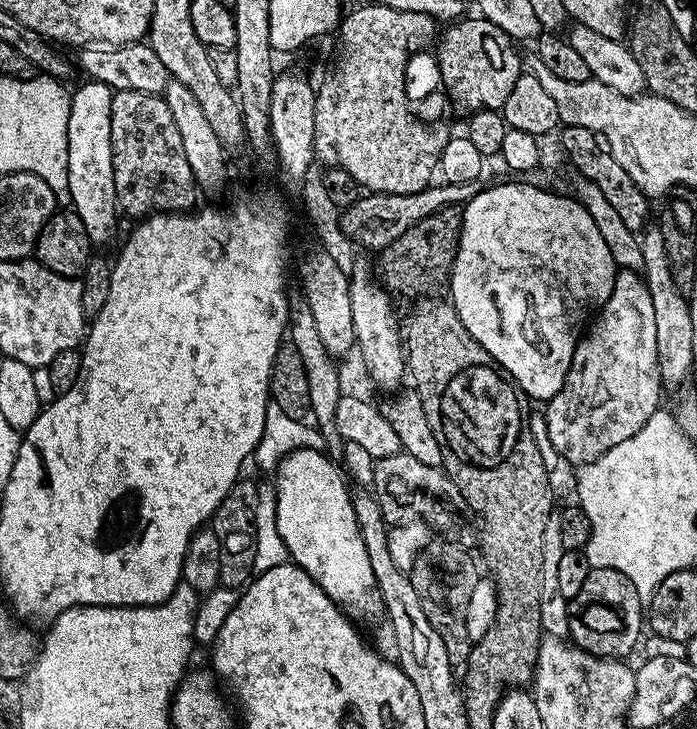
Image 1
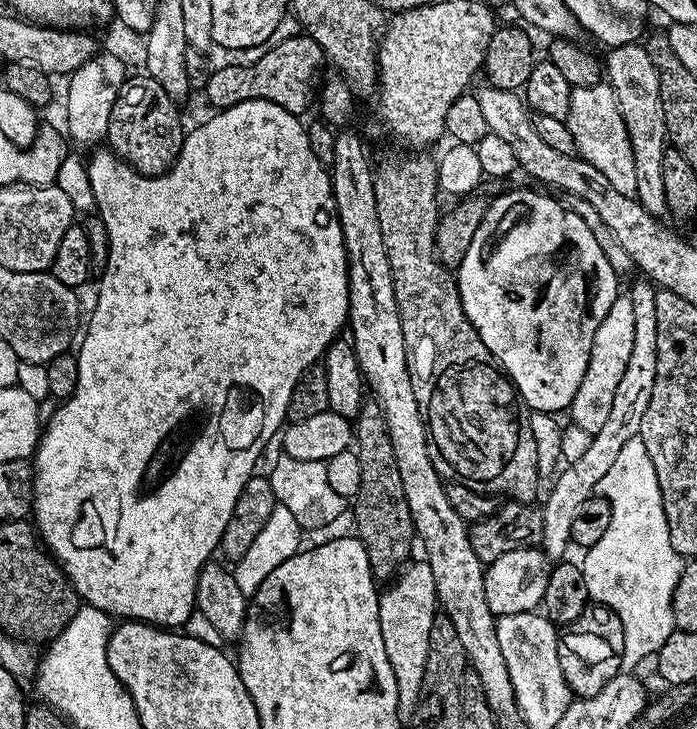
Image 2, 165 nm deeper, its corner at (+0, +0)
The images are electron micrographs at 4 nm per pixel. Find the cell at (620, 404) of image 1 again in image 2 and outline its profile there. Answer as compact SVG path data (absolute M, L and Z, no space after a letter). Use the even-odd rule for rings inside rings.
M620 294L614 306L610 306L610 314L606 314L602 320L602 326L598 326L598 334L594 336L590 362L570 409L573 425L591 434L606 426L606 417L610 415L610 406L614 403L614 390L618 390L622 370L626 370L626 362L630 362L630 350L634 350L634 306L630 306L627 294Z

